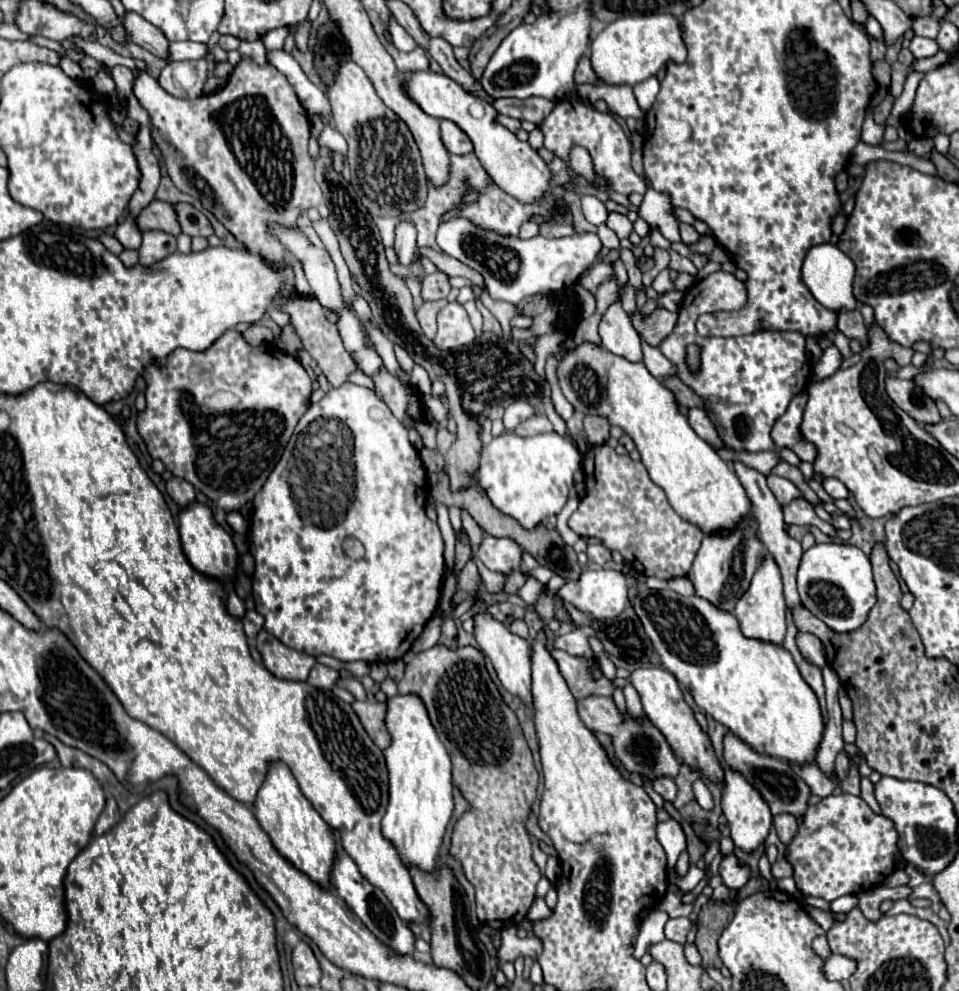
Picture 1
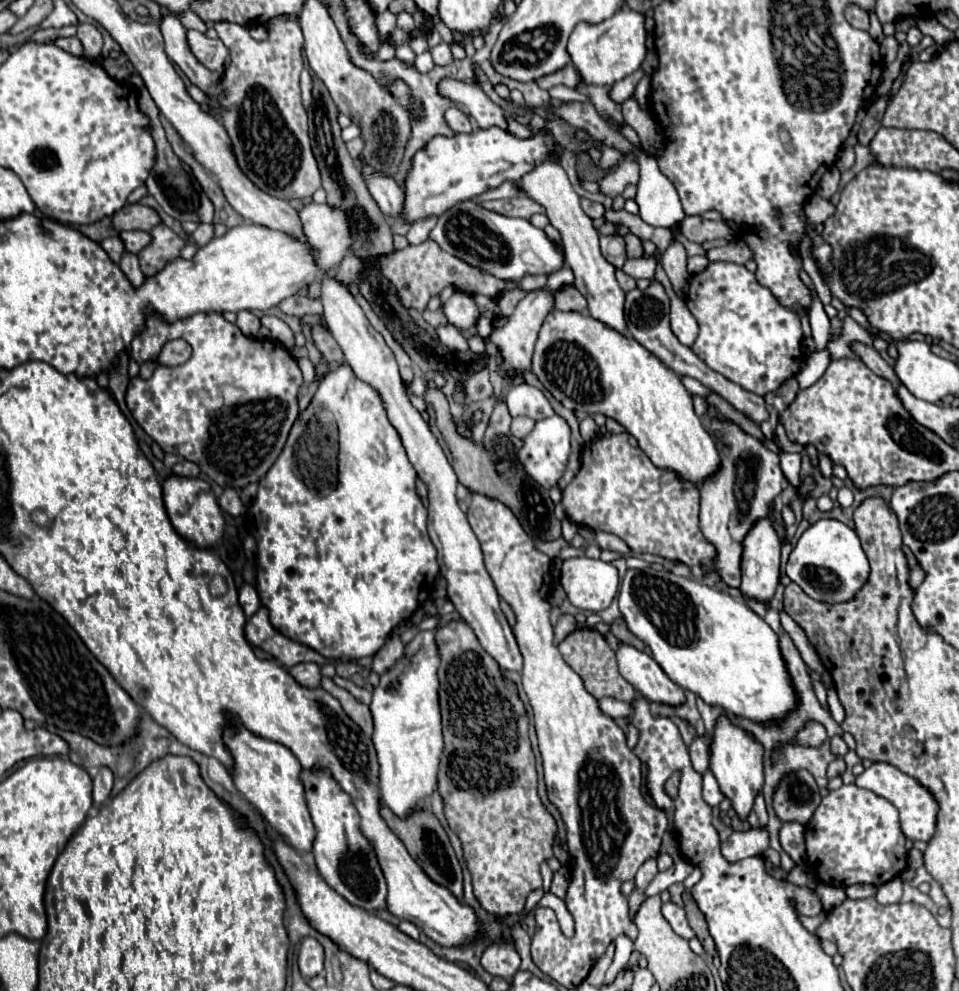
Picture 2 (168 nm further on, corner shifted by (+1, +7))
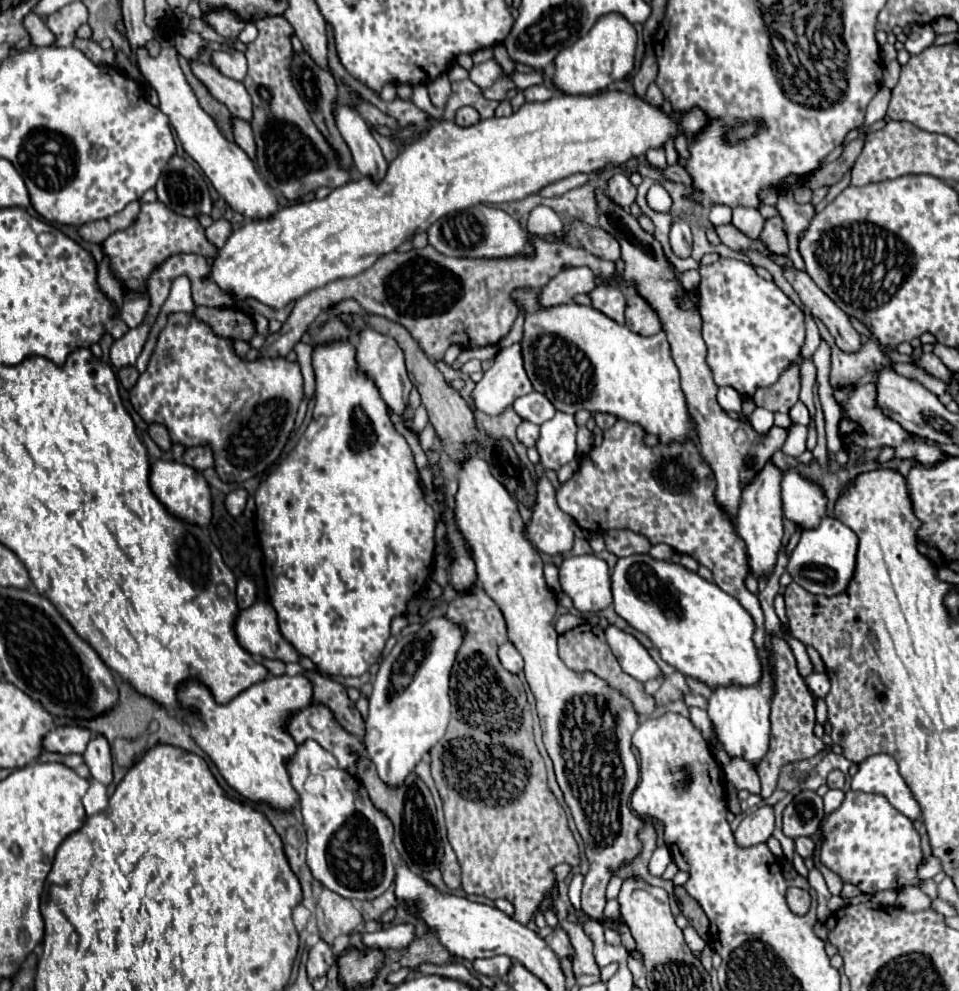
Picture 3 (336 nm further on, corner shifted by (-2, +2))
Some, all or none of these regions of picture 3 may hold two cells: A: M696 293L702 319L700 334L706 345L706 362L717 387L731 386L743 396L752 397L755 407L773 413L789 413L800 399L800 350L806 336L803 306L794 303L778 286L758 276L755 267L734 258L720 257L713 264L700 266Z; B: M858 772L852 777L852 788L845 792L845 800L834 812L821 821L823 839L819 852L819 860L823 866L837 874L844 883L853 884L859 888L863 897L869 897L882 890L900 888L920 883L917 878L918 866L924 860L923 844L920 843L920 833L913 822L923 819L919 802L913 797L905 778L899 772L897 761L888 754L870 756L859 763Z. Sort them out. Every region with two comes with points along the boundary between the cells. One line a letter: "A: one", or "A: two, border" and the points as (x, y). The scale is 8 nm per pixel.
A: two, border (800, 358), (773, 385), (759, 388), (751, 396)
B: two, border (852, 789), (882, 795), (912, 822)

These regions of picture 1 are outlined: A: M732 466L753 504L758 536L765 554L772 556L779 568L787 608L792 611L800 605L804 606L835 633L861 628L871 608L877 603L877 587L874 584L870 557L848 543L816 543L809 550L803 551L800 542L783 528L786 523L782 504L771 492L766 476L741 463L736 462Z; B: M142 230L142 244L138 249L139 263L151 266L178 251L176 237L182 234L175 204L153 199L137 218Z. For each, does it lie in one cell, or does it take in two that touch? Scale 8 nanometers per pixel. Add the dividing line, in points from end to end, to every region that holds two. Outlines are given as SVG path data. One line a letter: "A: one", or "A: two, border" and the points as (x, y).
A: two, border (804, 551), (795, 577), (797, 593), (802, 604)
B: two, border (142, 231), (161, 229), (175, 237)

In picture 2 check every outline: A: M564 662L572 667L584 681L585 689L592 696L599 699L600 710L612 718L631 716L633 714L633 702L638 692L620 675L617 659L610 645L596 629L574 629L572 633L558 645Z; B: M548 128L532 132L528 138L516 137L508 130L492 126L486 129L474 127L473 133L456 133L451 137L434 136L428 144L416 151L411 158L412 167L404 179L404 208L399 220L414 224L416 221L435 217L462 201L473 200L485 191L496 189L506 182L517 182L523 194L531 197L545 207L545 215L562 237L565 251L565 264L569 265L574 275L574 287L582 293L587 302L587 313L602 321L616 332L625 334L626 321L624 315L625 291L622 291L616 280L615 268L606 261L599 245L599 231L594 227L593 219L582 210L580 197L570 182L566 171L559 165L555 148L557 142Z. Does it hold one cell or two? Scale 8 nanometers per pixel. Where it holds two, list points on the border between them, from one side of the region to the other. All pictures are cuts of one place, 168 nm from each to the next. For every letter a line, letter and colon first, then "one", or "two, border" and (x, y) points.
A: two, border (599, 700), (603, 696), (610, 696), (625, 702), (632, 702)
B: two, border (556, 160), (550, 159), (541, 162), (516, 181)

